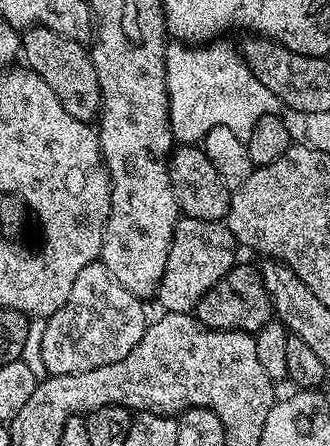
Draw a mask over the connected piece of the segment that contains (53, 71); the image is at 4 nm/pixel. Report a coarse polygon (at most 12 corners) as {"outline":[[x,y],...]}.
{"outline":[[46,27],[25,29],[20,52],[72,118],[100,114],[89,49]]}

